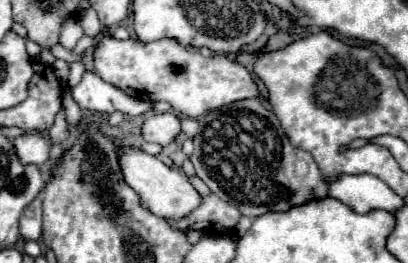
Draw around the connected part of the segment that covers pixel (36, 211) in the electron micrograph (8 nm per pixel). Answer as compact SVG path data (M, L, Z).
M36 197L20 217L20 237L24 241L38 241L42 237L42 199Z

